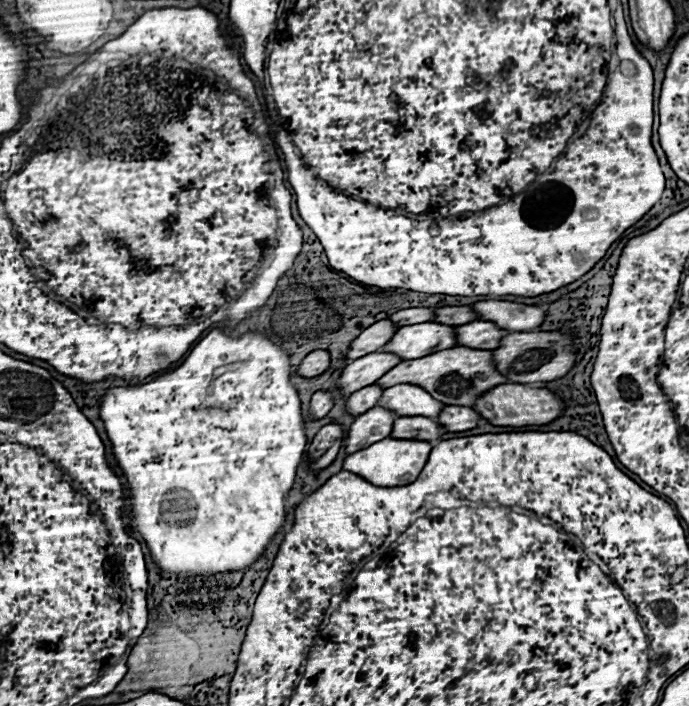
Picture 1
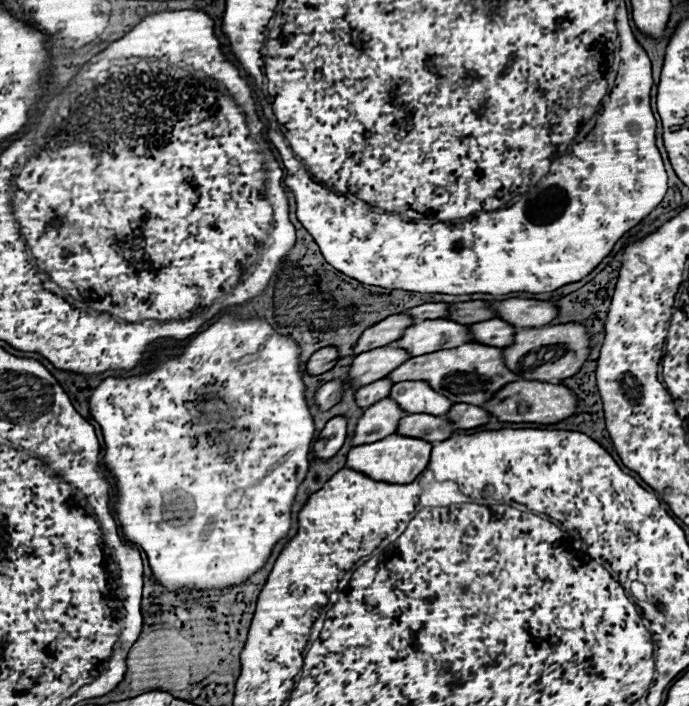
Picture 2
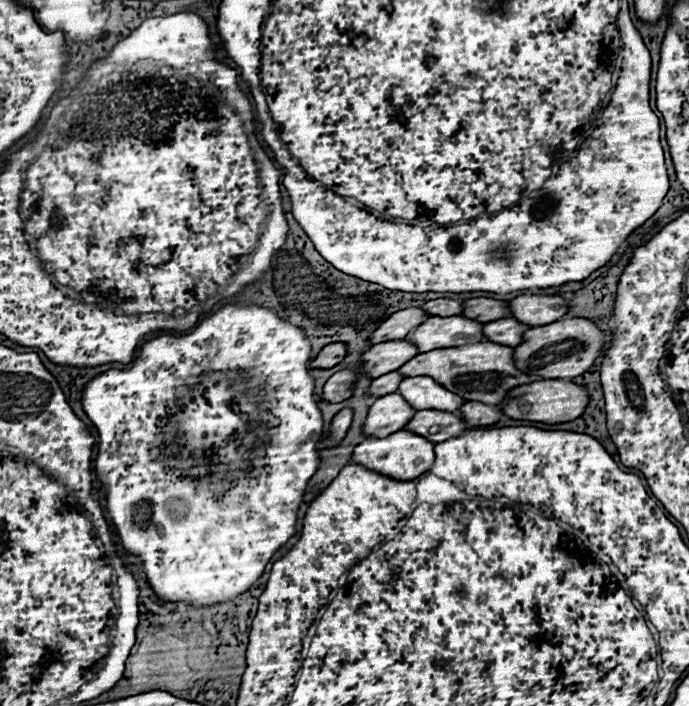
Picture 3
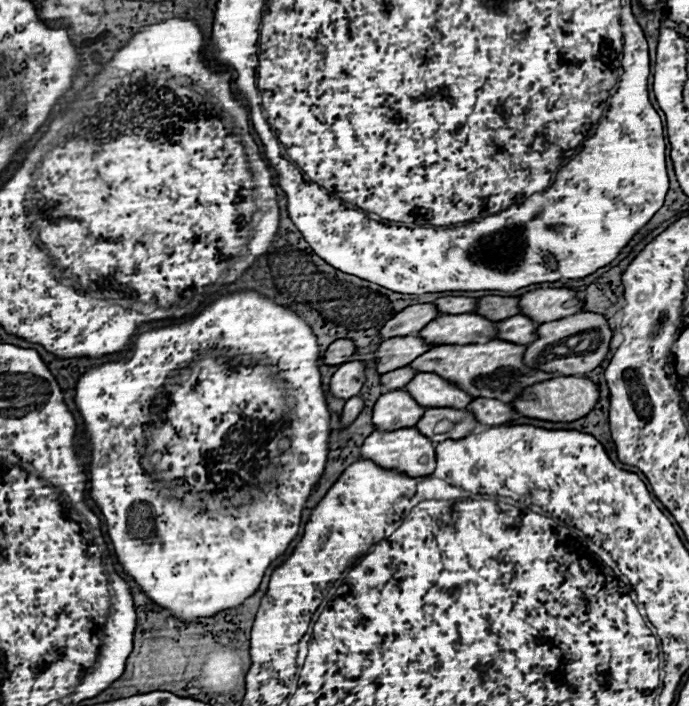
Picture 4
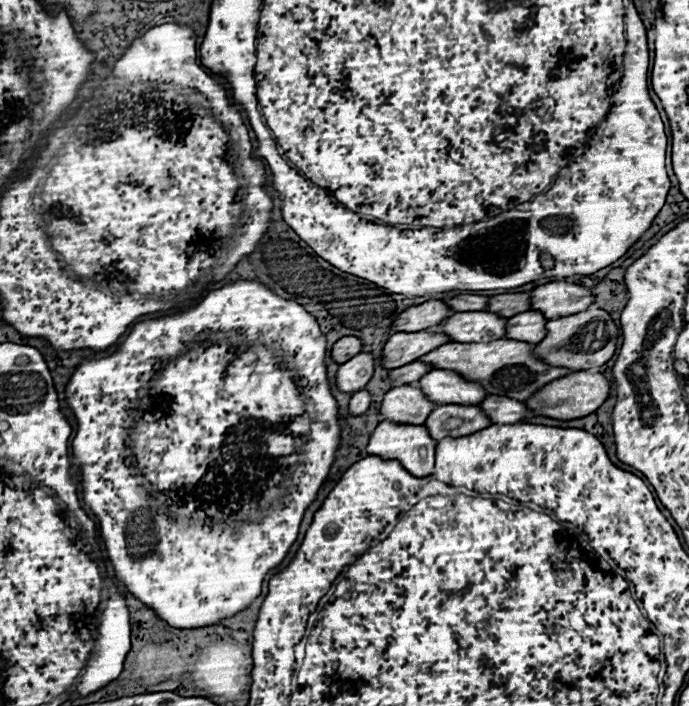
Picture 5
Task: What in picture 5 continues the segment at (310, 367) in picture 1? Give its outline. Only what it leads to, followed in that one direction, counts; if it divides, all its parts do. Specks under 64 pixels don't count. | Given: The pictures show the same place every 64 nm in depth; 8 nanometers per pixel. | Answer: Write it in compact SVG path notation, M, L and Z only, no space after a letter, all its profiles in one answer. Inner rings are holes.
M344 336L332 346L330 356L332 356L334 362L342 364L342 362L350 360L352 356L356 356L358 352L362 352L362 342L358 338L354 338L354 336Z

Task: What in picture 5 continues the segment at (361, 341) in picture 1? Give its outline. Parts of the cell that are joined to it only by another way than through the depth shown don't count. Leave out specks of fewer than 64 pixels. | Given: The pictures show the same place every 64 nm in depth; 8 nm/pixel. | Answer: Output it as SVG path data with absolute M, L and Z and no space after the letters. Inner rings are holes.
M428 300L420 306L412 306L412 308L404 310L392 322L390 334L394 334L394 332L420 332L420 330L440 324L440 320L444 320L448 316L452 316L452 310L448 310L448 306L444 306L444 302Z

